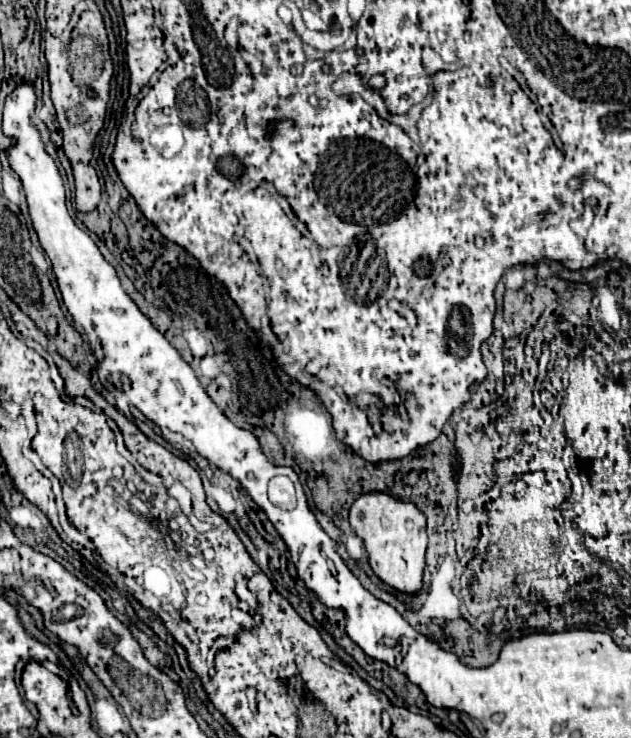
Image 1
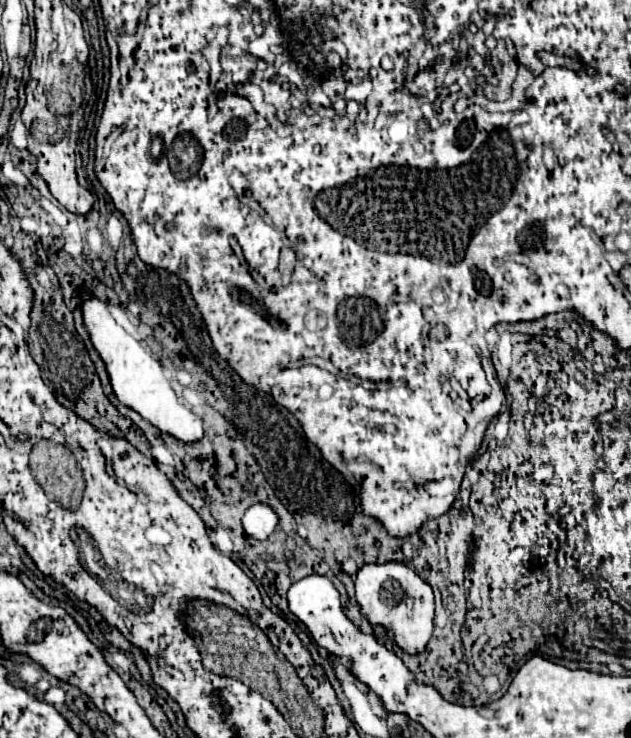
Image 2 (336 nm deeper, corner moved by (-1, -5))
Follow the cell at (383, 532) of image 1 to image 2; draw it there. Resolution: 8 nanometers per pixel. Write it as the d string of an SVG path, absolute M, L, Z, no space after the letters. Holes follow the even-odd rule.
M402 561L366 563L356 575L356 599L364 617L372 625L384 625L398 647L406 653L420 653L432 637L434 591L432 587Z

